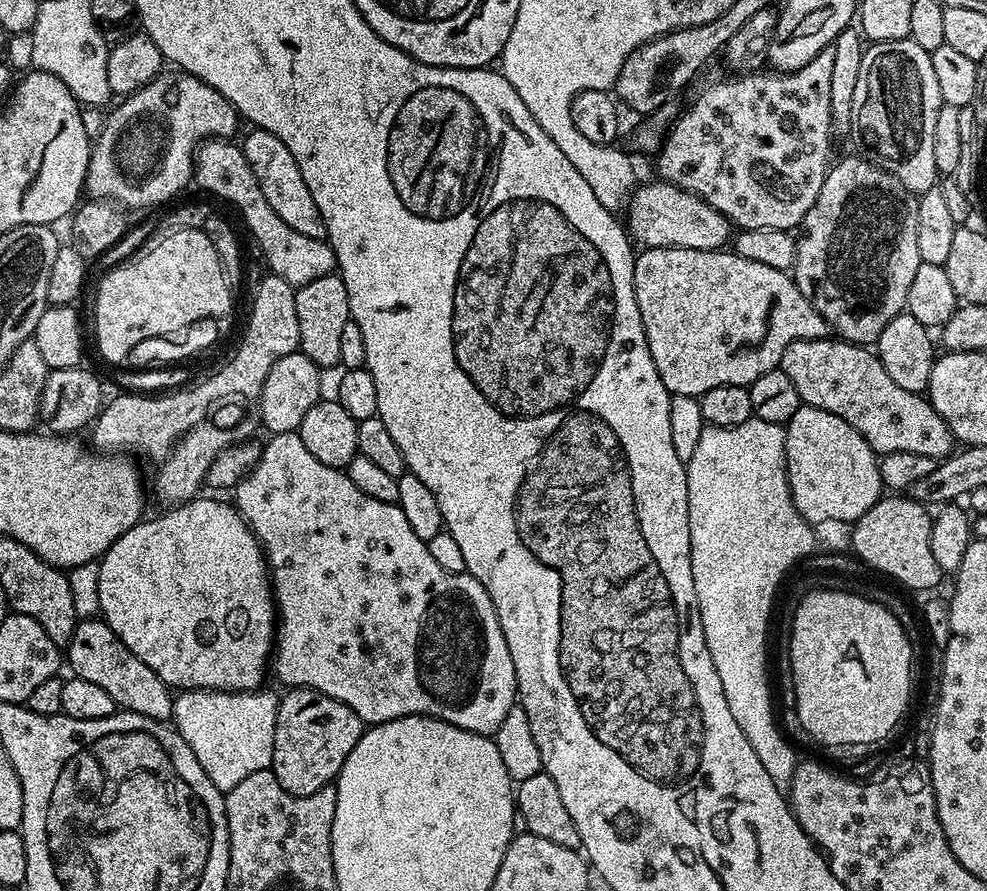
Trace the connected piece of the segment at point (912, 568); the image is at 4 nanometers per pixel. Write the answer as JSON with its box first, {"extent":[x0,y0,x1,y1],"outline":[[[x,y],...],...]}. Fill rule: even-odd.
{"extent":[851,494,942,592],"outline":[[[907,494],[885,495],[862,518],[851,525],[852,546],[861,565],[873,568],[916,592],[924,592],[927,588],[936,588],[942,579],[938,562],[934,562],[934,554],[930,551],[930,530],[932,519],[929,509],[920,501]]]}

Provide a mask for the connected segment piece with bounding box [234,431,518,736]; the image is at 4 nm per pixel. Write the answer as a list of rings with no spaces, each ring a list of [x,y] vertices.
[[[299,431],[277,432],[271,439],[268,445],[263,445],[259,459],[247,475],[235,485],[234,507],[252,529],[258,530],[261,545],[268,546],[272,540],[272,528],[280,528],[280,577],[274,580],[274,599],[278,605],[274,676],[276,672],[277,678],[288,688],[313,688],[322,694],[330,694],[330,698],[338,698],[338,702],[348,704],[350,710],[354,710],[354,714],[358,714],[358,718],[368,726],[403,716],[433,716],[467,732],[483,736],[495,734],[498,726],[502,726],[502,721],[506,719],[506,714],[517,707],[518,693],[514,662],[490,602],[490,594],[482,582],[467,572],[450,574],[450,570],[442,570],[442,566],[438,566],[438,562],[434,562],[430,555],[427,543],[411,530],[397,503],[378,502],[378,498],[362,494],[362,490],[350,482],[347,471],[326,466],[326,462],[318,462],[318,458],[306,450],[306,442],[302,442]]]

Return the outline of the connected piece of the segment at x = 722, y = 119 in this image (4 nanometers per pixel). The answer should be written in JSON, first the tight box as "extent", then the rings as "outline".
{"extent":[655,46,834,230],"outline":[[[831,46],[818,50],[818,54],[814,58],[810,58],[810,62],[806,62],[806,66],[802,66],[793,72],[785,72],[783,74],[775,70],[757,70],[755,72],[745,72],[743,74],[727,74],[721,80],[712,80],[696,97],[692,100],[692,105],[688,109],[681,111],[677,115],[674,123],[669,127],[664,143],[660,145],[658,155],[655,157],[656,168],[659,179],[666,184],[673,184],[682,190],[692,192],[698,198],[702,198],[710,206],[714,206],[714,210],[721,212],[728,223],[737,229],[743,230],[796,230],[803,224],[806,214],[810,210],[810,206],[814,206],[814,202],[818,198],[818,194],[822,190],[822,182],[826,178],[828,169],[833,163],[832,156],[832,139],[834,133],[832,130],[832,111],[830,110],[830,81],[832,81],[832,73],[834,67],[834,50]]]}

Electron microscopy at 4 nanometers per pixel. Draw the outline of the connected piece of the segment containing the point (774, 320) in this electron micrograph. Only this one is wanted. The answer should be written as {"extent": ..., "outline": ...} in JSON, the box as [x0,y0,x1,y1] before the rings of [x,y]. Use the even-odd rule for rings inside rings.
{"extent":[634,248,829,396],"outline":[[[644,248],[636,256],[634,266],[634,294],[638,302],[638,310],[642,314],[642,326],[646,330],[646,342],[650,346],[650,358],[654,358],[654,366],[658,370],[658,378],[666,386],[672,396],[695,396],[706,394],[706,390],[714,390],[714,386],[751,386],[762,374],[777,371],[780,367],[782,353],[790,342],[799,340],[823,340],[829,335],[828,323],[814,310],[814,306],[798,290],[795,280],[788,272],[774,270],[774,266],[762,266],[762,262],[750,262],[750,258],[742,258],[734,250],[690,250],[689,248]]]}

